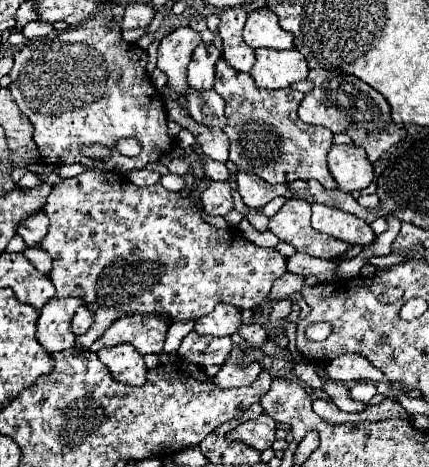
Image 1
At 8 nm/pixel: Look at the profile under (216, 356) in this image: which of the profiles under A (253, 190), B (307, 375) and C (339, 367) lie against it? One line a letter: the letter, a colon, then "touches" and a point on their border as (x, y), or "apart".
A: apart
B: apart
C: apart

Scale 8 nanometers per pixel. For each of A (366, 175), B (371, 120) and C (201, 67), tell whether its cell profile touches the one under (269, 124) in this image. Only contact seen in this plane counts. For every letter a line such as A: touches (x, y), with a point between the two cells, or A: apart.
A: touches (328, 167)
B: touches (308, 123)
C: touches (214, 71)

